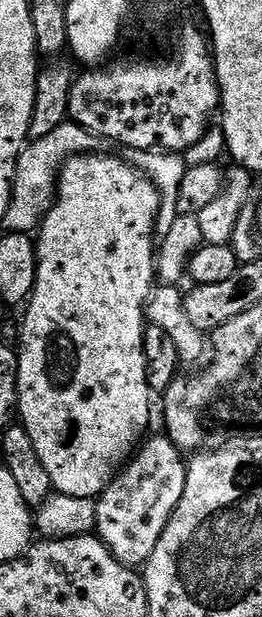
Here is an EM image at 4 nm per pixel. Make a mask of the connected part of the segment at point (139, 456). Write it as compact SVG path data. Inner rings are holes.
M167 436L150 438L135 451L131 461L113 477L94 502L95 537L103 542L121 566L129 568L143 567L150 560L186 488L188 463L182 451Z

